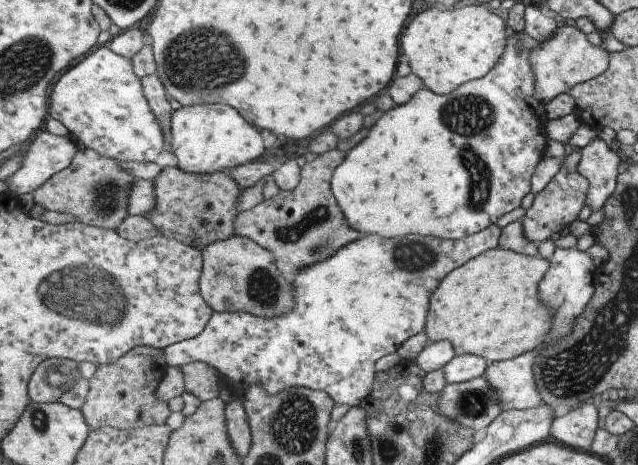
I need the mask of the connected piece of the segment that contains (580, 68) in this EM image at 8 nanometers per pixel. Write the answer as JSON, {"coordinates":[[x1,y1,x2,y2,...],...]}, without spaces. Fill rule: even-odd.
{"coordinates":[[562,25,552,31,550,39,542,41,536,48,528,51,528,63,534,75,533,98,541,105,548,103,558,94,568,92,570,87,584,81,590,81,606,71,609,53,603,46,592,45,586,35,575,26]]}

